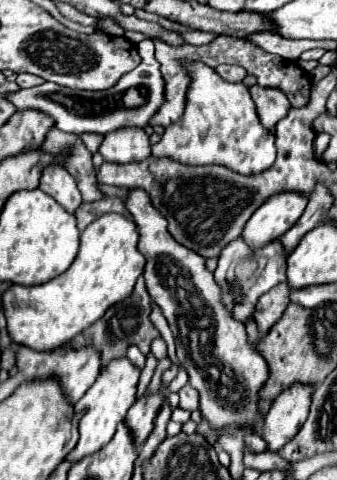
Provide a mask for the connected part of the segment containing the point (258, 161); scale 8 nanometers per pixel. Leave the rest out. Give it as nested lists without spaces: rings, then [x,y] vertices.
[[[182,63],[190,75],[186,107],[182,117],[166,127],[162,141],[152,147],[154,157],[168,157],[186,165],[222,165],[242,175],[256,175],[272,167],[276,159],[274,133],[262,127],[254,101],[244,83],[224,81],[212,67],[202,63]]]

